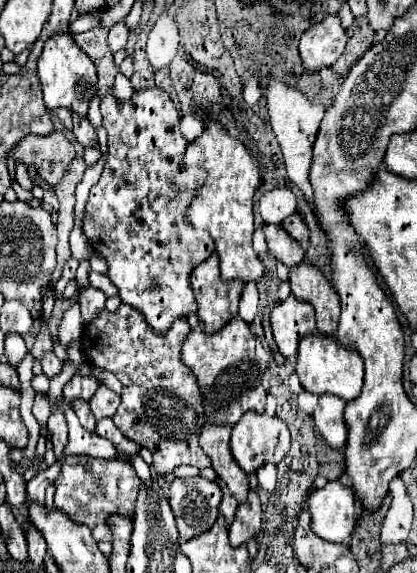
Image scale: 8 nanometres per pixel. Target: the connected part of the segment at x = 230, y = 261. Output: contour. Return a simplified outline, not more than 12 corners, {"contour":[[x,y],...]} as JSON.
{"contour":[[219,121],[187,145],[207,171],[189,221],[207,229],[221,277],[259,281],[259,165]]}

